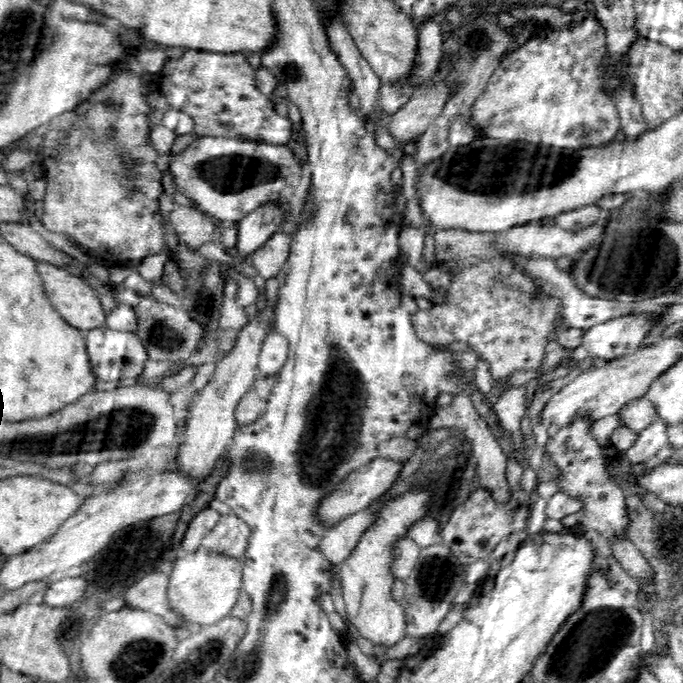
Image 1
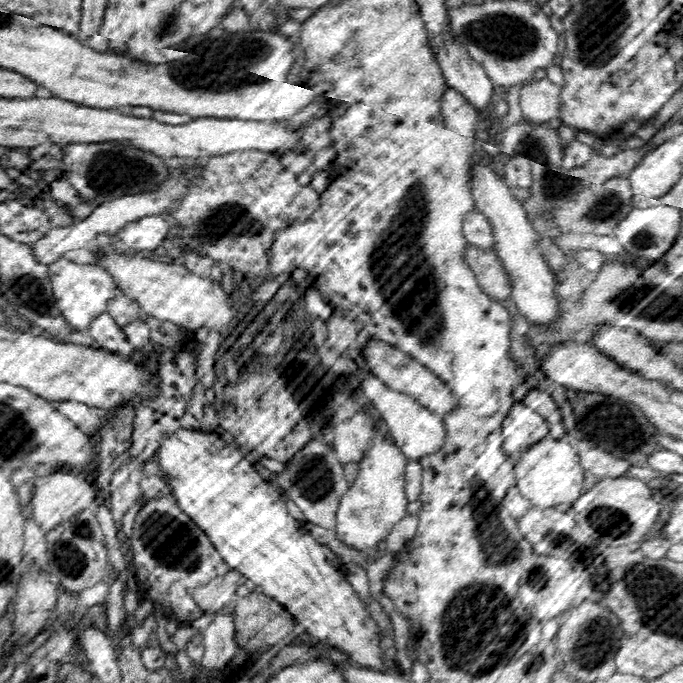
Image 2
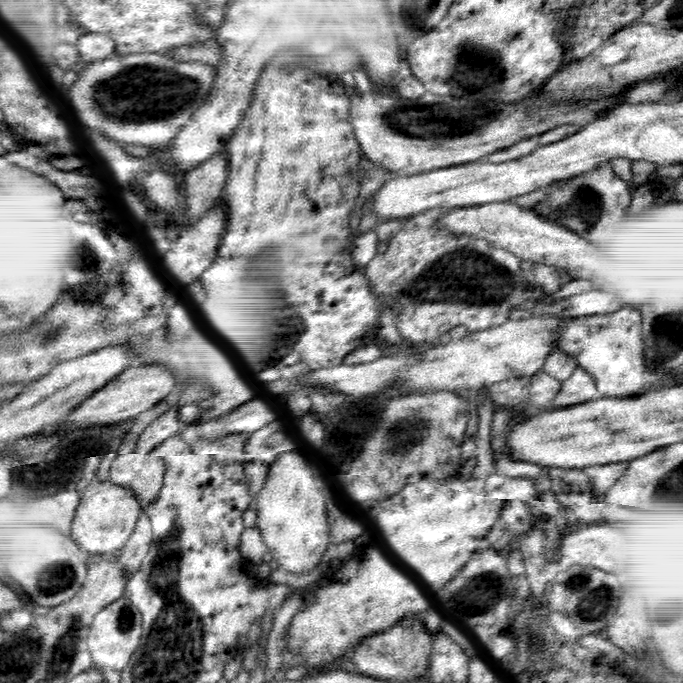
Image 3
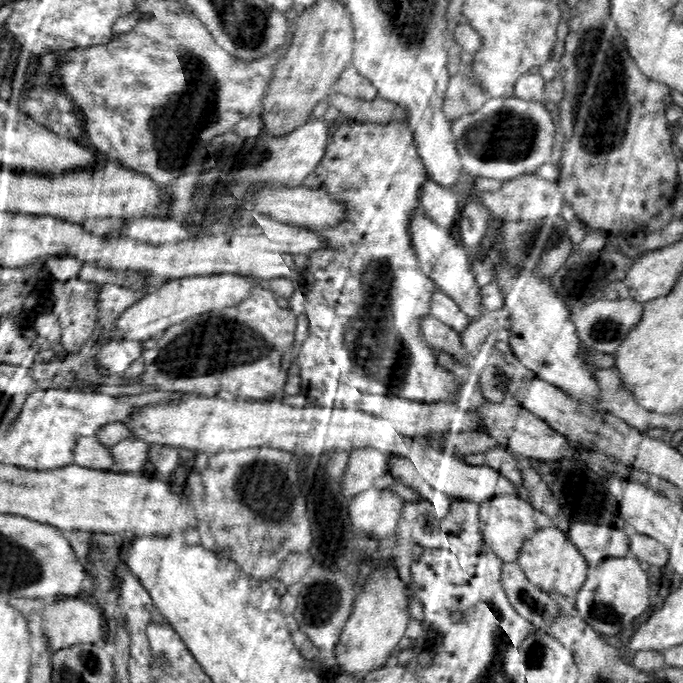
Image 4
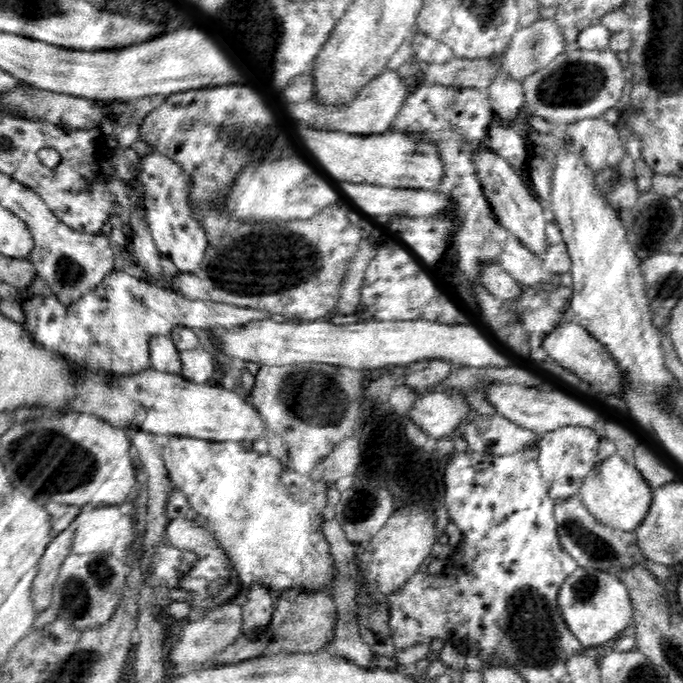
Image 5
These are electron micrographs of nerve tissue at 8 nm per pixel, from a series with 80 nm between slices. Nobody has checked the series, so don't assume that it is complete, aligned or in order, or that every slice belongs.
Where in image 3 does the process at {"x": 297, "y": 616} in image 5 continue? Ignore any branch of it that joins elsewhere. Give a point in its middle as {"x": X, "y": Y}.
{"x": 400, "y": 657}

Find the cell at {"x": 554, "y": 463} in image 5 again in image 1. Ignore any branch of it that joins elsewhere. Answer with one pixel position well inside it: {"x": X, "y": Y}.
{"x": 227, "y": 538}

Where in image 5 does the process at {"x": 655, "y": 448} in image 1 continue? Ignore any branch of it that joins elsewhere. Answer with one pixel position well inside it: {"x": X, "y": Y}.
{"x": 165, "y": 356}

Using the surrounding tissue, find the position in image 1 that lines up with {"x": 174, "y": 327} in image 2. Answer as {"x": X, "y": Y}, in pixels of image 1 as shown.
{"x": 579, "y": 432}

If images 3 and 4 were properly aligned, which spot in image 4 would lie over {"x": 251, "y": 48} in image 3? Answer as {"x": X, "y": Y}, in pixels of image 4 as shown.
{"x": 420, "y": 101}

